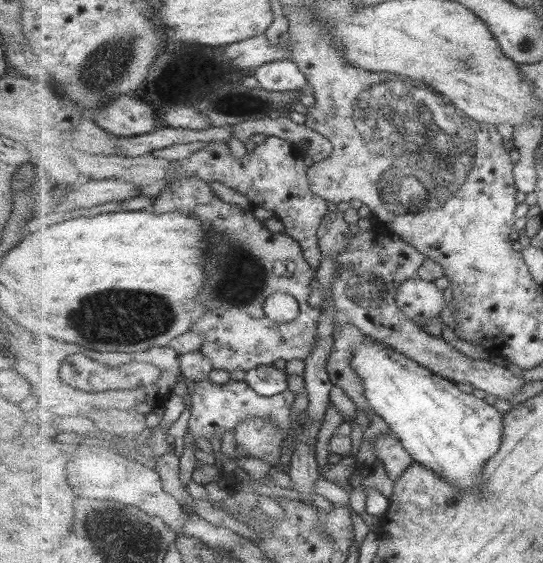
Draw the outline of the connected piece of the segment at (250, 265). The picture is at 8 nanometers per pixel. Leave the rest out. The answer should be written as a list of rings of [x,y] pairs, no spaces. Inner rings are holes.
[[[199,176],[180,177],[177,181],[172,181],[156,199],[152,208],[158,213],[183,212],[206,221],[209,228],[214,228],[212,232],[214,250],[207,254],[208,272],[212,274],[212,278],[204,286],[202,298],[198,299],[200,304],[208,308],[208,313],[198,325],[194,325],[192,331],[208,338],[201,351],[214,361],[216,369],[228,370],[230,373],[236,370],[248,372],[262,365],[274,365],[276,360],[288,361],[301,358],[307,362],[317,348],[323,314],[320,307],[312,308],[312,304],[308,302],[312,294],[312,280],[316,279],[318,270],[310,265],[303,246],[294,237],[285,232],[273,233],[268,230],[263,220],[255,218],[252,210],[247,211],[240,205],[224,202],[214,193],[210,182]],[[278,292],[298,298],[302,315],[294,322],[276,322],[267,315],[266,302],[270,296]]]

